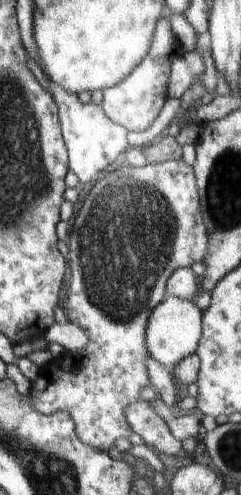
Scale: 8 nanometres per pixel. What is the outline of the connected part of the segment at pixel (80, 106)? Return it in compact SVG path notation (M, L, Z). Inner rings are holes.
M47 77L43 85L48 85L48 90L54 95L54 101L59 109L59 119L62 121L63 138L66 139L67 150L70 153L70 169L79 179L79 188L86 183L97 181L106 173L107 167L113 162L121 162L121 156L128 147L127 129L113 123L103 113L101 106L93 101L81 101L73 91L63 89L61 85L53 83Z

